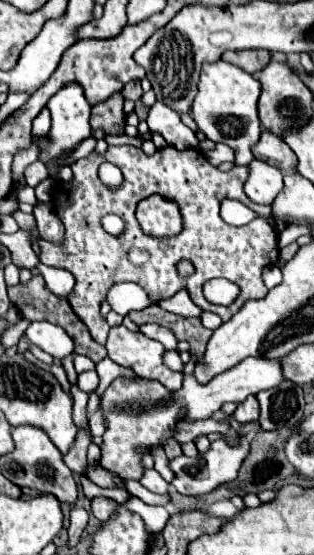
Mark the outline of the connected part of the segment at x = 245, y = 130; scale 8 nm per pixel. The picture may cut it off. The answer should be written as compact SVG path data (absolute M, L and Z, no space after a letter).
M217 60L213 64L203 64L197 88L199 92L191 104L189 116L195 120L205 138L213 142L223 142L235 150L235 164L249 164L253 160L251 148L253 144L257 144L261 134L257 116L257 96L261 86L257 84L257 80L245 70Z

